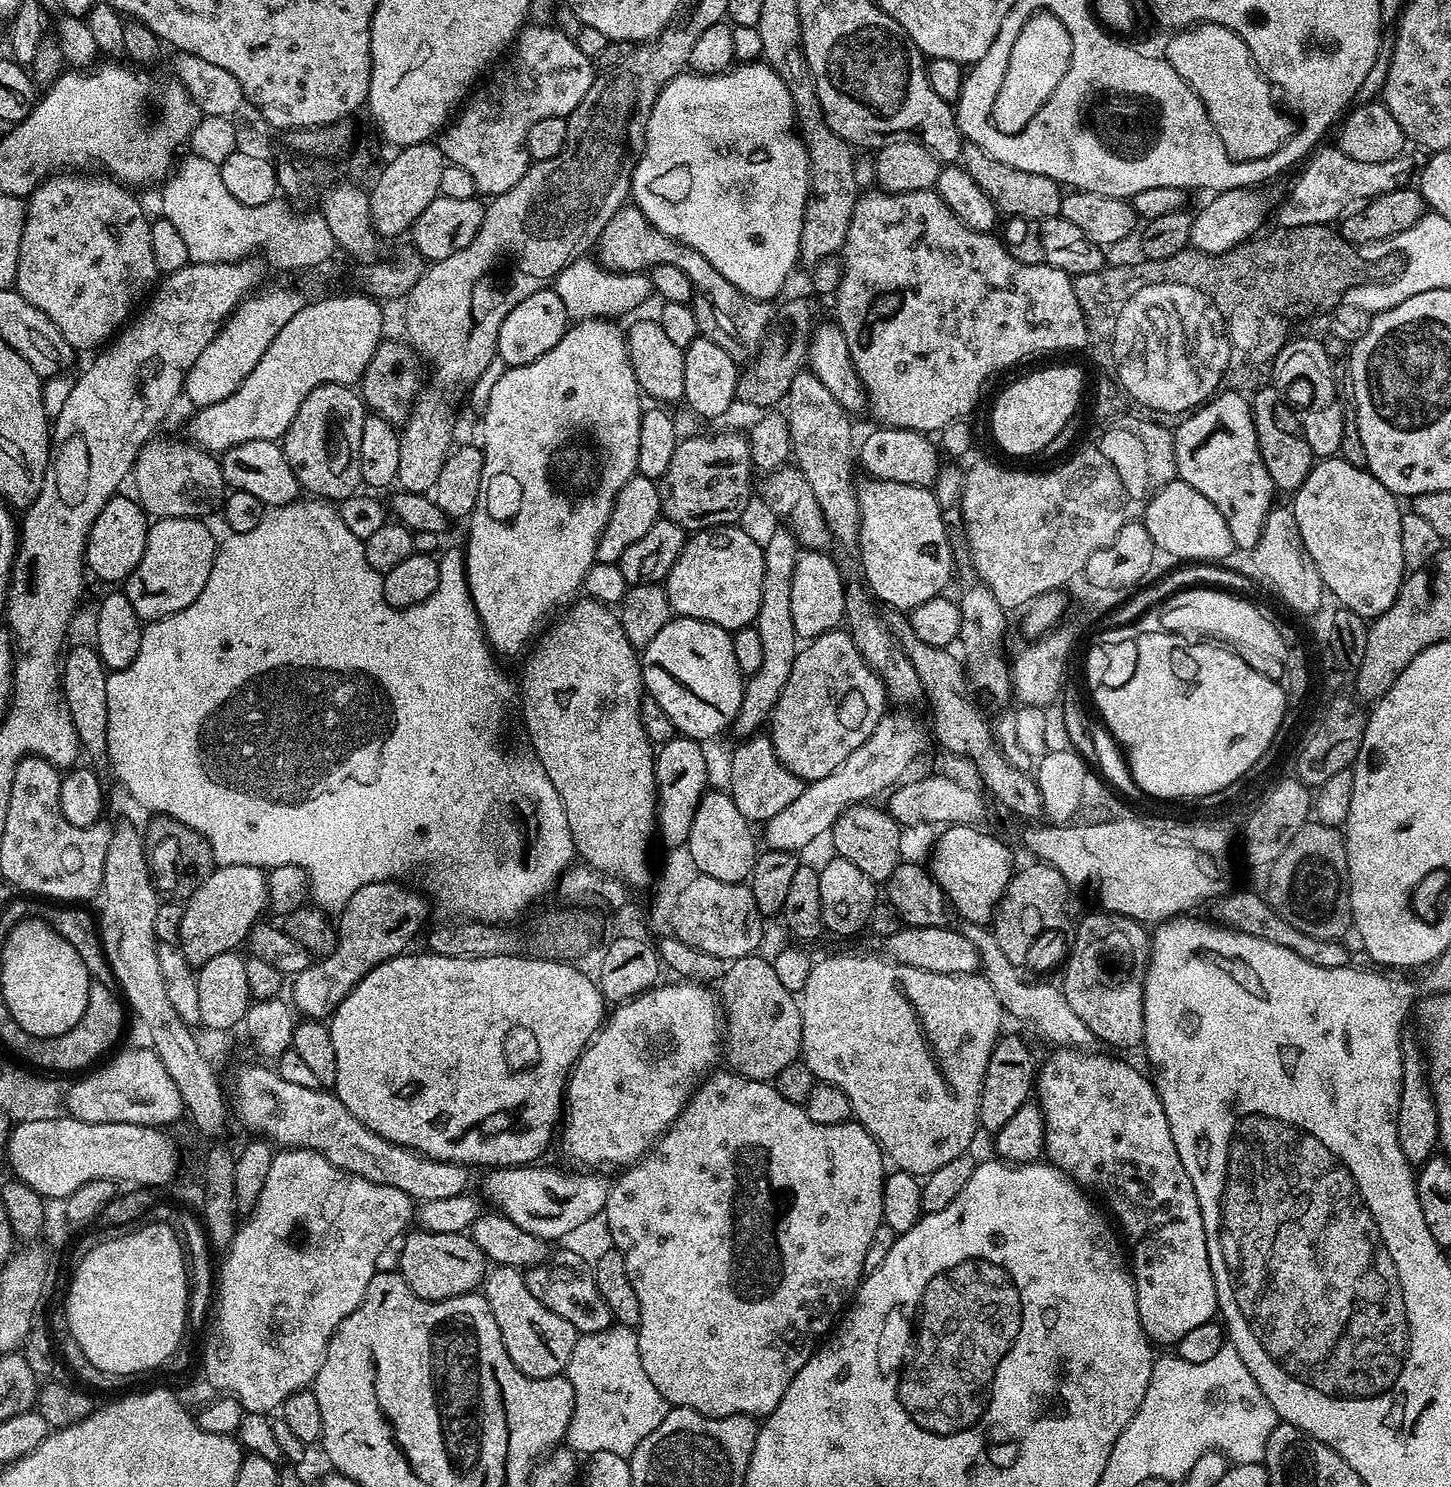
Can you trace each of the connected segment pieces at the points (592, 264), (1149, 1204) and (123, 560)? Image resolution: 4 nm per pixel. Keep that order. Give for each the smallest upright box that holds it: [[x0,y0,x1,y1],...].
[[552,256,651,319],[1034,1046,1218,1346],[84,495,150,586]]

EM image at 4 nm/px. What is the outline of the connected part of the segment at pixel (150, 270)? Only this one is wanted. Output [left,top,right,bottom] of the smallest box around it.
[14,174,158,350]

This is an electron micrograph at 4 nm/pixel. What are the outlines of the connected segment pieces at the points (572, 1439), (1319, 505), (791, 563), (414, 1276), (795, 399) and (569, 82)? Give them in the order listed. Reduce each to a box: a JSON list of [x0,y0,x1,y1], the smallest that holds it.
[[566,1326,670,1457],[1291,458,1406,618],[731,530,802,738],[398,1231,486,1300],[786,370,860,545],[438,22,598,197]]

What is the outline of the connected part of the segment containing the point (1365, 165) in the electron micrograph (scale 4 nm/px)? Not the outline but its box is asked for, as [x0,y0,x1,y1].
[1275,147,1408,228]

